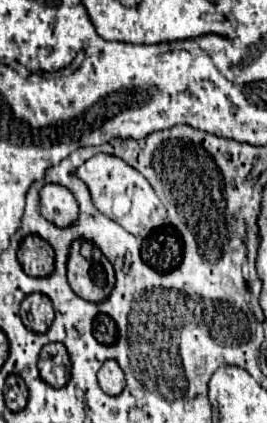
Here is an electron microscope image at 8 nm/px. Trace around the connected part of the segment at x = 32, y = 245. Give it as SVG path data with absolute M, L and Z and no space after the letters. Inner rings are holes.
M27 235L19 245L17 259L27 275L45 277L53 271L55 255L51 245L43 241L39 235Z

